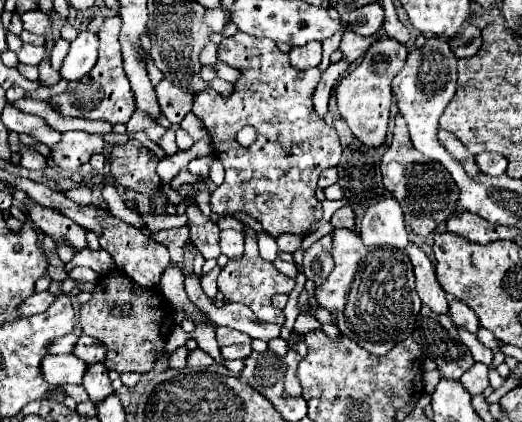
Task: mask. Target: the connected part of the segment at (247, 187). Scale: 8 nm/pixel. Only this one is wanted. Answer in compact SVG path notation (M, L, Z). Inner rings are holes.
M236 33L236 35L232 35L232 37L228 37L228 39L224 39L224 41L220 43L220 47L218 47L218 61L222 61L222 63L226 63L226 65L236 65L238 71L240 71L240 77L238 77L238 81L234 83L232 93L230 93L228 97L222 97L218 91L202 91L202 93L196 93L196 95L194 95L194 107L192 107L192 113L198 115L198 119L202 119L202 123L206 125L206 131L208 131L208 135L212 137L216 155L218 155L218 159L222 161L222 165L224 165L224 169L226 169L226 179L224 179L224 183L212 193L212 211L214 211L216 215L226 215L226 217L230 217L230 215L234 215L234 213L246 213L246 215L250 215L252 219L256 219L256 221L262 225L262 229L264 229L266 233L270 233L272 237L278 237L278 235L282 235L282 233L296 233L296 235L308 233L310 225L322 219L322 205L320 205L318 199L314 197L318 175L322 173L322 169L332 167L332 165L338 165L338 163L340 163L340 157L342 157L342 145L340 145L340 139L338 139L334 127L326 125L326 121L314 111L314 103L312 103L312 93L314 93L314 89L316 89L316 85L318 85L318 81L320 81L322 71L320 71L318 67L316 67L316 69L306 69L306 71L294 69L294 67L290 65L288 55L282 53L282 51L276 47L276 43L272 43L270 39L250 39L250 35L244 35L244 33ZM246 125L250 125L250 127L256 129L256 141L254 141L250 147L242 147L242 145L236 143L236 133L238 133L242 127L246 127Z

